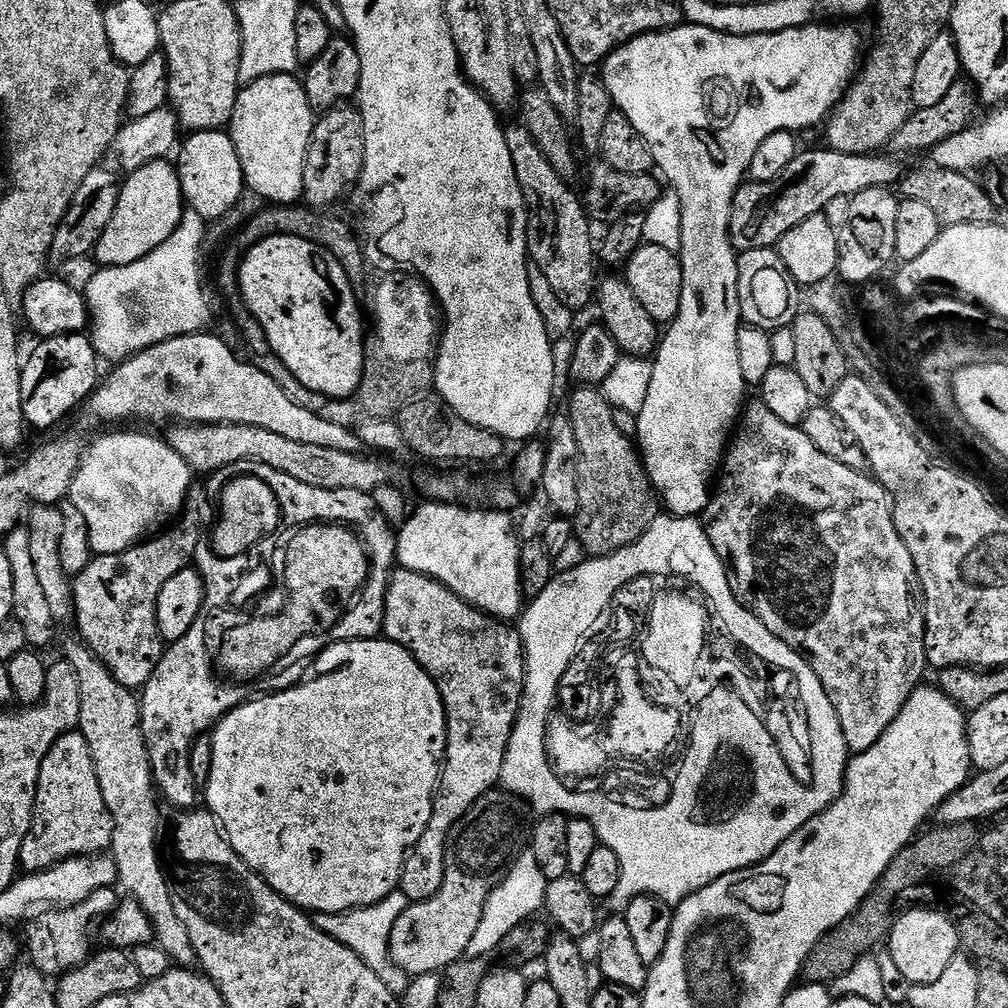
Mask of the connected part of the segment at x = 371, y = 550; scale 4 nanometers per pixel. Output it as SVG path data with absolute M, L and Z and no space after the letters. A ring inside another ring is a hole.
M234 462L235 468L252 468L253 481L271 490L282 508L285 521L292 526L309 524L342 524L352 529L368 550L368 580L360 589L358 597L351 606L331 625L337 641L374 640L383 633L386 590L397 567L396 537L397 529L389 524L381 511L374 506L372 493L362 490L322 490L322 486L306 486L306 482L298 482L298 478L290 478L290 474L278 474L278 470L264 472L264 466L258 462ZM260 465L260 472L256 467Z

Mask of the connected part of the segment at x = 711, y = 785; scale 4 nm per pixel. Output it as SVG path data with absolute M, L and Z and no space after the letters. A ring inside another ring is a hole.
M661 514L650 526L650 530L646 530L646 534L642 534L642 538L638 542L634 542L609 556L594 556L585 559L585 561L585 564L576 564L573 568L566 569L565 572L557 571L549 585L537 597L530 600L519 617L518 631L524 640L524 658L526 661L524 696L520 700L520 713L516 715L516 725L508 743L508 753L500 779L503 787L520 797L533 813L562 812L569 818L588 820L590 826L594 826L597 841L603 847L605 844L616 855L616 864L620 867L620 877L617 878L616 889L612 892L612 904L616 907L613 909L623 910L627 908L635 896L653 896L662 902L675 906L681 904L686 898L690 898L690 894L710 886L710 882L714 882L726 874L760 864L767 856L774 854L774 850L778 850L778 846L782 846L782 842L786 842L786 838L790 838L790 834L794 834L802 826L806 826L806 822L810 822L810 818L814 818L819 812L830 807L840 797L840 791L844 789L844 774L848 769L850 753L846 746L846 738L842 738L842 726L838 726L838 714L834 710L826 690L822 690L822 682L818 682L818 674L814 674L814 670L803 656L796 653L790 646L786 646L786 642L782 642L777 636L770 634L770 630L766 630L766 626L762 626L762 622L756 615L740 605L734 590L730 590L728 568L722 562L722 558L718 558L714 546L710 546L710 538L699 519ZM642 571L652 572L659 576L681 576L683 579L688 579L704 593L706 604L700 606L700 614L702 614L700 648L698 648L698 640L694 640L694 642L688 640L688 646L686 646L686 660L688 662L686 662L686 666L680 666L680 644L672 646L672 642L662 646L662 662L654 664L654 660L648 658L646 608L644 608L644 614L640 616L640 652L634 652L628 656L616 656L616 654L610 654L606 650L605 604L608 604L608 597L611 596L612 592L617 592L618 586L622 586L625 581L632 580L632 577ZM710 604L716 610L714 616L710 616ZM584 629L586 629L588 640L592 644L592 662L586 664L588 672L576 672L576 680L580 680L580 686L576 686L572 692L574 692L574 696L590 696L590 698L574 698L576 706L548 706L552 701L552 693L555 692L556 680L559 680L560 673L564 671L564 665L568 663L568 658L575 648L576 640L579 640ZM754 652L758 652L760 656L768 657L768 660L775 660L776 664L780 664L780 666L795 670L796 674L800 675L800 680L804 680L804 688L808 688L808 707L824 708L824 712L812 712L812 716L816 716L816 720L812 720L812 734L815 736L816 748L820 748L820 788L816 788L816 792L804 792L804 789L796 788L796 781L792 780L792 776L789 776L788 772L785 771L784 765L780 762L780 757L776 755L776 749L772 748L769 738L766 736L768 724L762 722L762 716L766 716L764 714L766 710L760 710L762 704L758 708L754 708L752 696L748 702L740 702L740 694L760 676L760 670L754 670L754 656L756 656ZM545 708L578 708L578 714L568 714L568 716L564 716L566 720L560 716L545 718L547 716L546 711L544 711Z

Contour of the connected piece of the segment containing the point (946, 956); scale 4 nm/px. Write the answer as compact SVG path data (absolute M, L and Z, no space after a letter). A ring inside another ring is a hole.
M913 906L907 912L897 915L890 925L890 931L886 941L886 949L892 955L892 964L896 967L896 972L902 979L908 980L909 985L929 984L938 982L938 978L950 966L950 962L961 951L960 935L953 924L951 916L932 906Z

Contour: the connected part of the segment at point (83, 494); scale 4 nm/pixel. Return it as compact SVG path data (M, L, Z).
M112 432L87 445L74 474L70 499L74 506L78 506L82 518L86 518L86 530L90 530L93 553L96 556L113 556L141 543L149 533L161 527L159 524L163 520L170 519L176 511L179 513L188 500L189 488L193 487L192 479L192 467L163 439L155 440L140 432Z

